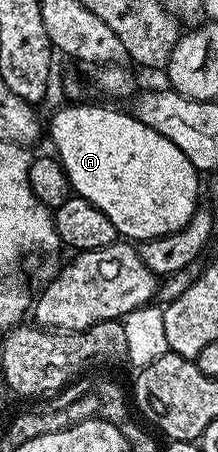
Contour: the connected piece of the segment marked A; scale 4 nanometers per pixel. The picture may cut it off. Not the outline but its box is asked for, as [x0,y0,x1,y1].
[46,103,201,241]

